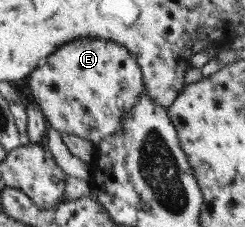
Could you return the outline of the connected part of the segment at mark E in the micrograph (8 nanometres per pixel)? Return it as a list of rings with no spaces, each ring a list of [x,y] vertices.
[[[95,37],[69,41],[39,61],[27,76],[27,87],[48,128],[73,133],[93,145],[121,129],[121,119],[144,91],[140,68],[127,49]]]

